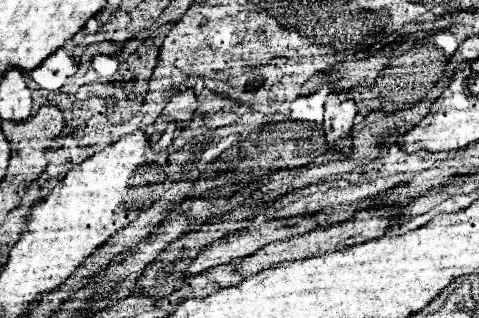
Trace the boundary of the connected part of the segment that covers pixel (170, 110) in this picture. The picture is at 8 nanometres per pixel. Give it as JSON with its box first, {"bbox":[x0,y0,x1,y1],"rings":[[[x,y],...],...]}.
{"bbox":[148,90,198,144],"rings":[[[192,90],[174,94],[174,96],[170,98],[168,106],[164,108],[164,112],[160,114],[160,118],[158,118],[158,120],[154,122],[154,126],[152,126],[154,130],[152,130],[152,134],[148,136],[150,144],[154,144],[154,142],[160,138],[160,134],[164,134],[164,130],[166,130],[166,126],[168,126],[170,122],[178,122],[178,124],[182,124],[182,128],[186,128],[188,122],[192,120],[192,116],[194,116],[196,108],[198,108],[198,100],[196,100],[196,96],[194,96]]]}

